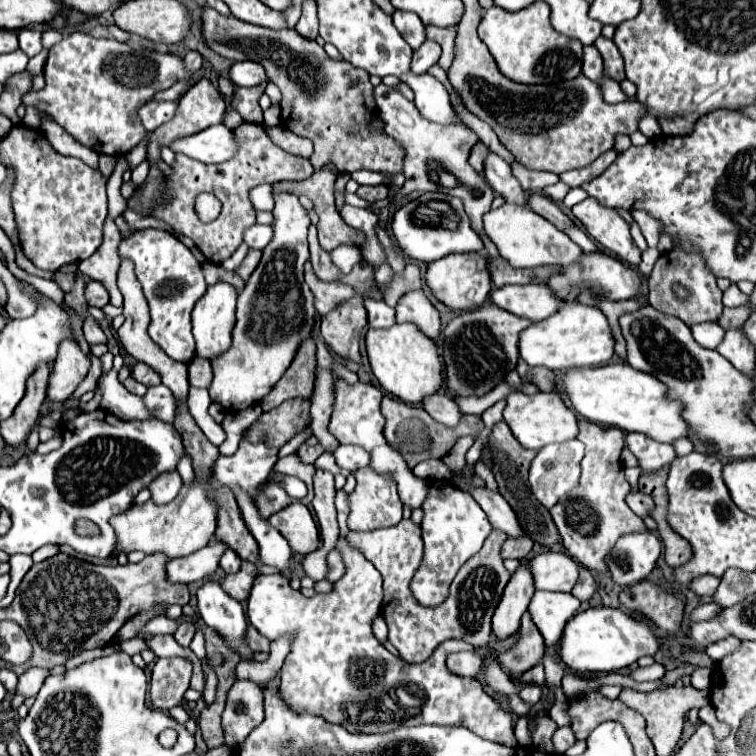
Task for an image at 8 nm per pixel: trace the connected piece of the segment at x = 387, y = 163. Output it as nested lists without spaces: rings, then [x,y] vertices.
[[[215,9],[203,13],[203,37],[207,45],[233,61],[257,61],[265,67],[267,79],[281,89],[281,121],[283,125],[309,137],[315,145],[311,165],[315,169],[331,169],[333,173],[351,173],[355,169],[371,169],[381,173],[399,173],[403,151],[385,133],[369,133],[367,121],[377,115],[373,101],[373,85],[363,69],[347,61],[333,61],[309,47],[309,41],[291,29],[267,29],[245,23],[237,17],[223,17]]]

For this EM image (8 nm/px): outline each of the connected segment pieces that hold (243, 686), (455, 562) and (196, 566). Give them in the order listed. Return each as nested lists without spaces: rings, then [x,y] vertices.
[[[235,681],[223,711],[225,745],[235,753],[249,733],[263,721],[263,689],[253,681]]]
[[[429,481],[427,487],[427,499],[421,505],[421,535],[425,541],[425,555],[421,567],[417,569],[411,581],[411,591],[421,605],[435,607],[441,601],[445,601],[447,589],[455,573],[471,555],[475,555],[481,549],[485,537],[493,527],[483,509],[475,503],[475,499],[469,493],[457,489],[447,481]]]
[[[213,539],[209,545],[205,545],[203,549],[191,553],[187,557],[171,559],[167,565],[167,577],[173,583],[203,581],[219,569],[219,561],[225,551],[227,551],[227,545],[223,541]]]

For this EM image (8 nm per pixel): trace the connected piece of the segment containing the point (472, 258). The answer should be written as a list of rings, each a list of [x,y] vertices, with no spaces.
[[[483,253],[447,255],[429,265],[425,279],[431,291],[435,293],[435,297],[451,309],[475,309],[487,301],[487,295],[491,291],[491,277],[489,277],[487,259]]]

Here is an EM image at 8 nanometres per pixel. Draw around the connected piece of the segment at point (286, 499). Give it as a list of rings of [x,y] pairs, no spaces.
[[[275,477],[261,491],[255,493],[253,501],[257,505],[259,515],[265,517],[265,519],[269,515],[273,515],[273,513],[277,513],[277,511],[281,511],[281,509],[285,509],[285,507],[289,507],[293,503],[293,499],[285,493],[285,489],[281,487],[281,483]]]

